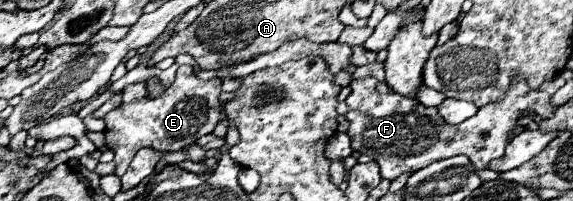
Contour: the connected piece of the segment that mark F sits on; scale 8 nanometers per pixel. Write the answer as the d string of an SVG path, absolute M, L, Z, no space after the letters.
M375 78L353 80L351 94L345 100L349 106L345 118L349 120L347 134L351 138L351 148L359 150L361 154L371 152L371 158L381 168L381 176L387 180L395 180L403 172L415 172L431 162L457 154L465 154L477 170L487 168L491 160L503 156L505 146L511 140L511 132L519 120L519 112L535 110L535 114L541 118L553 116L551 98L545 92L531 90L525 80L515 82L503 100L479 108L473 118L457 126L443 124L437 108L427 108L419 100L395 96L395 92L381 94L377 92L375 84Z

